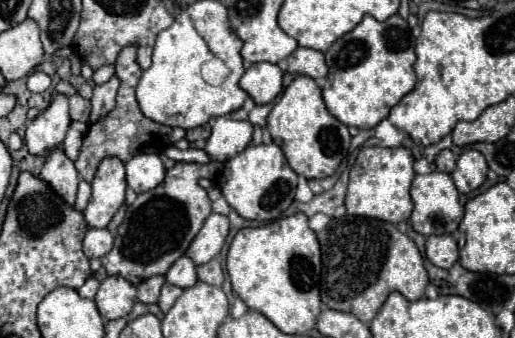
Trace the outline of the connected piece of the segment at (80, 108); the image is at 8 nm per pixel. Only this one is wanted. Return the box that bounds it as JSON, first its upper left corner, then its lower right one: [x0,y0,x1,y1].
[70,93,90,123]

